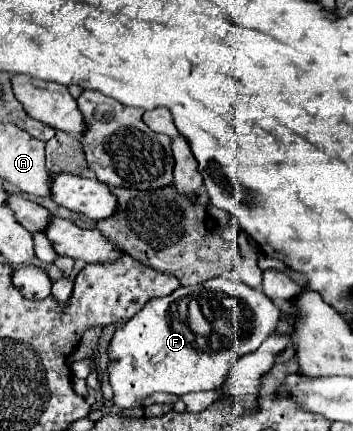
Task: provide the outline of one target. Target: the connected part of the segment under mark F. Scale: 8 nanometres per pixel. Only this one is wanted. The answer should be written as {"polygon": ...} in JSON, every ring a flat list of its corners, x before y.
{"polygon":[[218,276,196,286,180,286,164,298,154,298,144,306,142,312,114,332,114,338,108,346,108,380,114,392,112,402,120,410,134,410,142,408,142,400,156,392,182,396,188,392,202,392,222,386,224,378,228,378,234,362,242,354,256,352,266,338,276,334,280,318,282,312,262,290,230,276]]}

